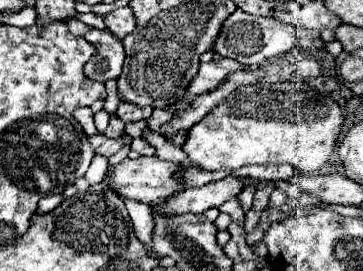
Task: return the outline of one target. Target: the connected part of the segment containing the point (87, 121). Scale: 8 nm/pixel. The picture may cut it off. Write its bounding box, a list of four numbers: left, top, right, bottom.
[75,106,97,136]

